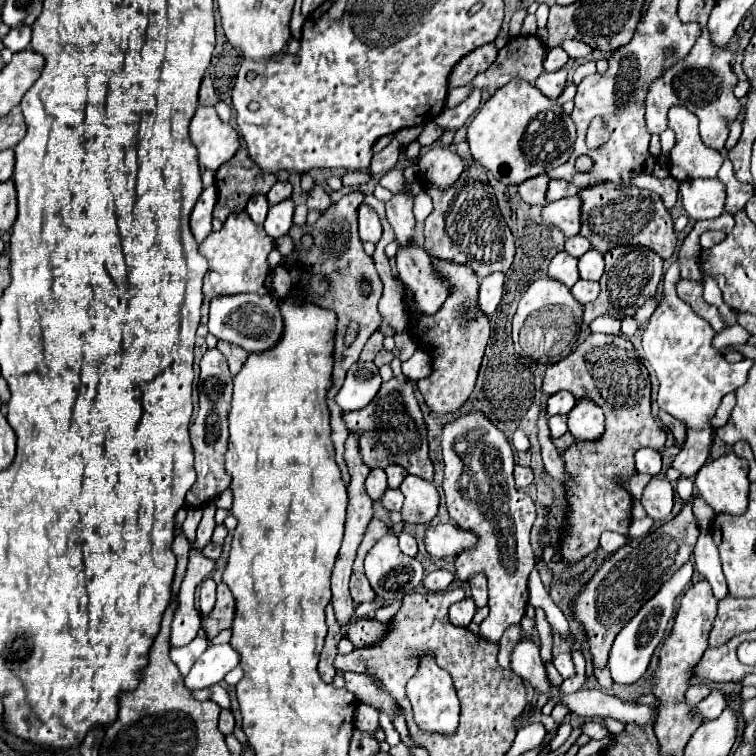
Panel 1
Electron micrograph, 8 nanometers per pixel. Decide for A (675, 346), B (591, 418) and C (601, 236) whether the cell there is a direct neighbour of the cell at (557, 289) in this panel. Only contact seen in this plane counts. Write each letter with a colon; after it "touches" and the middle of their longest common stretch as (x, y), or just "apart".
A: apart
B: apart
C: apart

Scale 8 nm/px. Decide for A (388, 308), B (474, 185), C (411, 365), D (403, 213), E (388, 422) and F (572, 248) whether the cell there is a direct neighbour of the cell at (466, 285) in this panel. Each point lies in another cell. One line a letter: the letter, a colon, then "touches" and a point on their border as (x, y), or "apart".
A: touches (405, 308)
B: touches (458, 263)
C: touches (431, 364)
D: apart
E: touches (415, 389)
F: apart

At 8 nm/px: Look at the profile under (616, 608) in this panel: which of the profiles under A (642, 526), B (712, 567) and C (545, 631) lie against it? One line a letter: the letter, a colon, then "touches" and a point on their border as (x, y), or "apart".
A: touches (648, 533)
B: touches (695, 544)
C: apart

